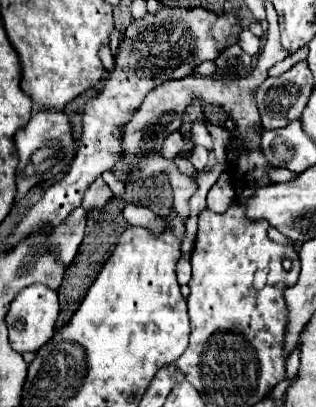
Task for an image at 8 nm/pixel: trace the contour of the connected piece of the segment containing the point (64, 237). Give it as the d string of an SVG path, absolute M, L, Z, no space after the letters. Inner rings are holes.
M78 207L50 235L52 249L54 249L56 257L62 259L64 265L72 263L72 259L84 239L84 227L86 227L86 211L82 207Z

